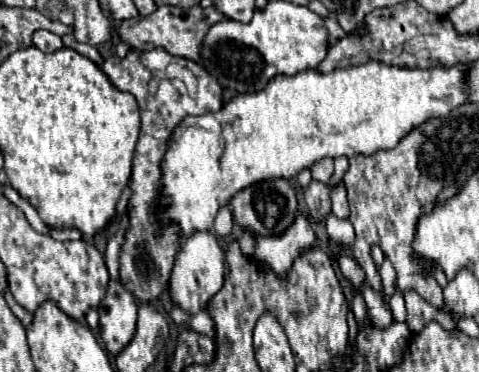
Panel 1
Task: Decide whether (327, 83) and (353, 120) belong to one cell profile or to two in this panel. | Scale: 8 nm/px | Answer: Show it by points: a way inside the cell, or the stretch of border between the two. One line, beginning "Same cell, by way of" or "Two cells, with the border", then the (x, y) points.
Same cell, by way of (331, 101)

